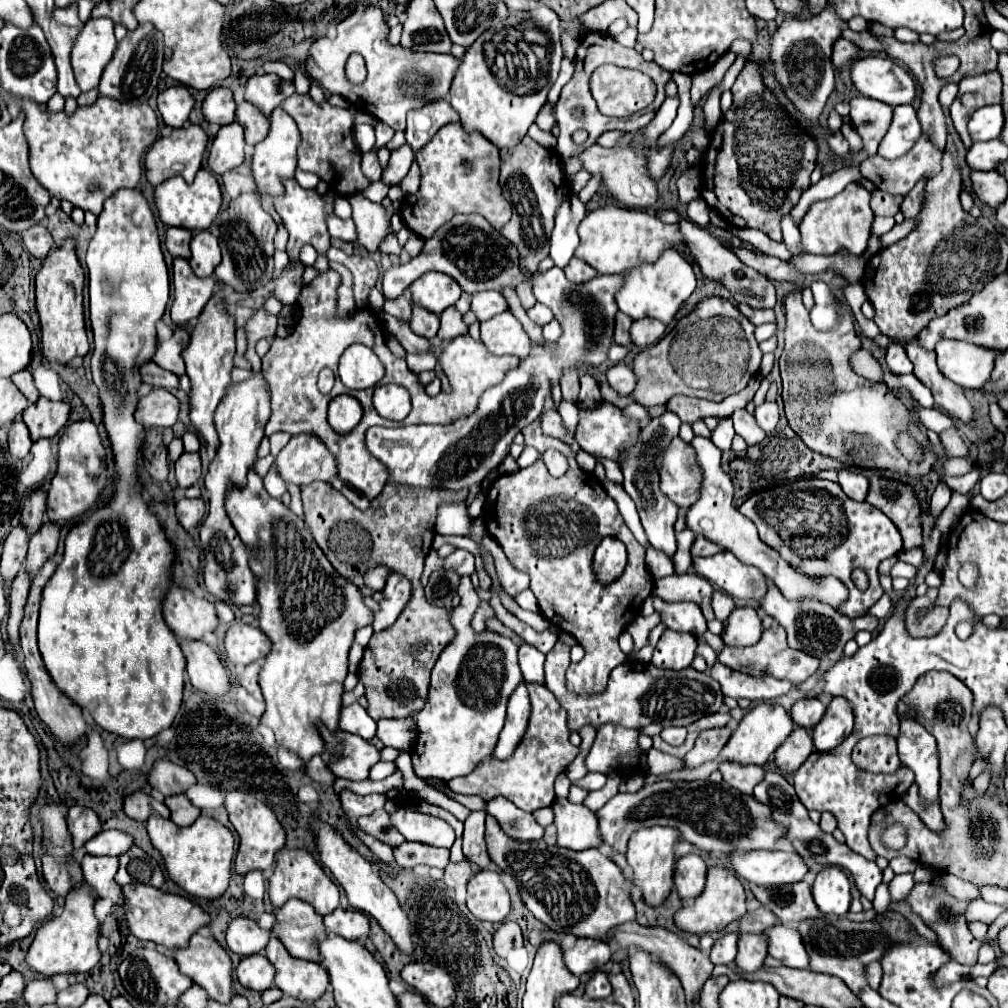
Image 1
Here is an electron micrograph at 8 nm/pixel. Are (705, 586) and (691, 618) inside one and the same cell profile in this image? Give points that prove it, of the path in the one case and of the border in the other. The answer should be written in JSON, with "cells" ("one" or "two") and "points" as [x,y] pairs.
{"cells":"two","points":[[652,594],[655,594],[657,597],[660,597],[665,602],[692,601],[693,603],[697,603],[697,605],[701,609]]}

